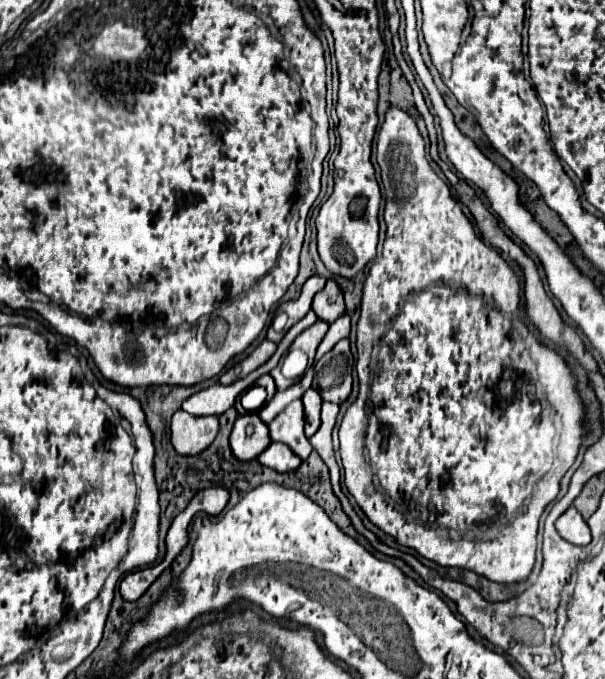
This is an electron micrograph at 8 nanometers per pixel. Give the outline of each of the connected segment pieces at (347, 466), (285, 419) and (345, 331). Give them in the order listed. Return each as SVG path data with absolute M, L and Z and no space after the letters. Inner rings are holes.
M390 107L390 109L388 109L388 113L386 113L386 121L384 121L384 123L382 123L382 127L380 127L380 133L378 133L378 165L380 165L380 169L382 169L382 183L384 183L384 189L386 189L386 205L384 205L384 221L386 221L386 225L388 225L388 231L386 231L386 241L384 241L384 251L382 251L382 257L380 257L380 259L378 259L378 261L376 261L376 263L374 263L374 265L372 265L372 269L370 269L370 273L368 273L368 277L366 277L366 281L364 281L364 283L363 283L363 295L362 295L362 315L360 315L360 321L358 321L358 341L356 341L356 345L358 345L358 357L362 357L362 371L358 371L358 379L360 379L360 393L358 393L358 399L356 399L356 401L354 401L354 403L352 403L352 405L350 405L350 409L348 409L348 411L346 411L346 415L344 415L344 419L342 419L342 423L340 423L340 431L338 431L338 435L340 435L340 457L342 457L342 465L344 465L344 471L346 471L346 477L344 477L344 483L346 483L346 487L348 487L348 491L350 491L350 493L352 493L352 495L354 495L354 499L356 499L356 501L358 501L358 505L360 505L360 507L362 507L362 509L364 509L364 513L366 513L366 515L368 515L368 519L370 519L370 521L372 521L372 523L374 523L374 525L378 525L378 527L380 527L380 529L382 529L382 531L384 531L384 533L388 533L388 535L392 535L392 537L394 537L394 539L396 539L396 541L398 541L398 543L402 543L402 545L406 545L406 547L412 547L412 549L416 549L416 551L418 551L418 553L420 553L420 555L422 555L422 557L426 557L426 559L430 559L430 561L436 561L436 563L440 563L440 565L444 565L444 567L462 567L462 569L472 569L472 571L476 571L476 573L478 573L478 575L482 575L482 577L488 577L488 579L490 579L490 581L496 581L496 583L514 583L514 581L524 581L524 579L526 579L526 577L528 577L528 575L530 575L530 571L532 571L532 567L534 567L534 555L536 555L536 531L538 531L538 519L540 519L540 515L542 515L542 511L544 511L544 507L546 507L546 505L548 505L548 503L550 503L550 501L554 501L554 499L556 499L556 495L558 495L558 483L560 483L560 479L562 479L562 475L564 475L564 473L566 473L566 471L568 471L568 467L570 467L570 465L572 465L572 463L574 463L574 459L576 459L576 455L578 455L578 447L580 447L580 443L582 443L582 417L584 417L584 407L582 407L582 403L580 403L580 397L578 397L578 393L576 393L576 389L574 389L574 383L576 383L576 381L574 381L574 377L572 377L572 373L570 373L570 369L568 369L568 365L566 365L566 361L564 361L564 359L562 359L562 357L560 357L560 355L558 355L558 353L556 353L556 351L552 351L552 349L548 349L548 347L544 347L544 345L542 345L542 343L540 343L540 341L536 341L536 337L534 337L534 335L532 335L532 333L530 333L530 331L528 331L528 329L526 329L526 325L524 325L524 323L522 323L522 319L520 319L520 315L518 315L518 305L520 305L520 281L518 281L518 277L516 277L516 273L514 273L514 271L512 271L512 269L510 269L510 265L508 265L508 263L506 263L506 261L504 261L504 259L502 259L502 257L500 257L500 255L498 255L498 253L496 253L496 251L494 251L494 249L492 249L492 247L486 247L486 245L484 245L484 243L482 243L482 241L480 241L480 239L478 239L478 237L476 237L476 233L474 233L474 227L472 227L472 225L470 225L470 221L468 221L468 217L466 217L466 215L464 215L464 213L462 213L462 207L460 207L460 203L458 203L458 201L456 201L456 199L454 199L454 197L452 197L452 193L450 193L450 189L448 189L448 185L446 185L446 183L444 183L444 181L442 181L442 179L440 179L440 177L438 177L438 175L436 175L436 173L434 173L434 171L432 171L432 167L430 167L430 163L428 163L428 161L426 161L426 151L424 151L424 139L422 139L422 135L420 135L420 131L418 131L418 127L416 127L416 123L414 123L414 119L412 119L412 117L410 117L410 115L408 115L408 113L406 113L406 111L402 111L402 109L398 109L398 107ZM470 337L474 337L474 347L476 347L476 349L474 349L474 347L470 347L470 343L468 343L468 347L466 347L466 339L468 339L468 341L470 341ZM376 343L380 343L380 351L378 351L378 359L376 359L376 361L374 361L374 363L372 363L372 369L370 369L370 359L372 359L372 347L374 347L374 345L376 345ZM364 449L368 449L368 453L370 453L370 463L372 463L372 469L370 469L370 463L368 463L368 461L366 461L366 455L364 455ZM372 471L374 471L374 475L378 475L378 485L380 485L380 489L382 489L382 491L384 491L384 493L386 493L386 499L388 499L388 503L390 503L390 505L394 505L394 507L396 507L396 509L400 509L400 511L402 511L402 513L404 513L404 515L408 515L408 517L414 517L414 519L416 519L416 517L418 517L418 519L420 519L420 521L426 521L426 523L432 523L432 525L440 525L440 527L446 527L446 529L458 529L458 527L464 527L464 531L476 531L476 533L474 533L474 535L476 535L476 537L474 537L474 539L470 539L470 541L452 541L452 539L450 539L450 537L448 537L448 531L446 531L446 529L438 529L438 527L412 527L412 525L408 525L408 521L406 521L406 517L404 517L404 515L402 515L402 513L400 513L400 511L396 511L396 509L392 509L392 507L390 507L390 505L388 505L388 503L386 503L386 499L384 499L384 495L382 495L382 493L380 493L380 491L378 491L378 489L376 489L376 485L374 485L374 477L372 477ZM526 497L530 497L530 501L528 501L528 505L526 505L526 507L524 507L524 509L522 509L522 511L520 511L520 507L522 507L522 503L524 503L524 499L526 499ZM498 521L502 521L502 523L500 523L500 527L498 527L498 529L500 529L500 531L498 531L498 537L494 537L494 539L480 539L480 537L482 537L482 525L492 525L492 523L494 523L494 525L496 525L496 523L498 523Z
M300 399L292 401L268 427L272 441L286 443L302 461L308 459L312 445L304 435L304 405Z
M344 313L340 319L336 319L334 323L330 323L330 329L326 333L326 337L322 339L318 351L316 351L316 359L320 359L324 353L328 353L340 339L350 335L350 315Z

